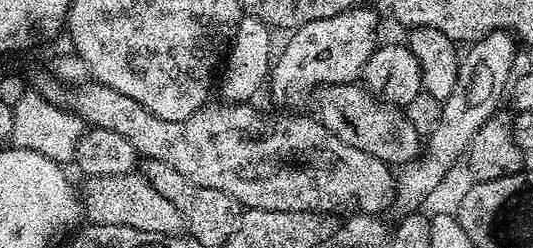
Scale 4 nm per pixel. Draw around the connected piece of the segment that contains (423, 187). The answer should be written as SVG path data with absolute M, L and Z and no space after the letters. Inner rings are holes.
M491 31L482 39L469 44L458 61L456 85L447 99L442 100L440 121L436 129L425 136L424 146L412 161L397 168L394 180L394 201L392 211L401 217L417 212L418 207L442 182L454 167L454 162L465 156L472 137L498 110L502 90L511 82L510 70L514 67L516 40L509 31ZM507 82L507 83L506 83Z

